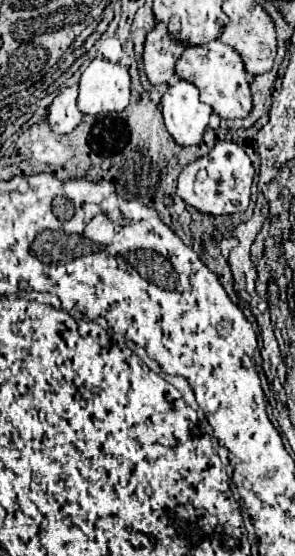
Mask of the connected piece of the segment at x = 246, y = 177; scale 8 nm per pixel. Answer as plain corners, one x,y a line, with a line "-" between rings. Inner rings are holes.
218,142
210,150
210,154
194,160
182,170
178,178
178,194
188,206
204,214
212,216
236,214
248,208
252,178
254,178
254,168
246,152
234,142

